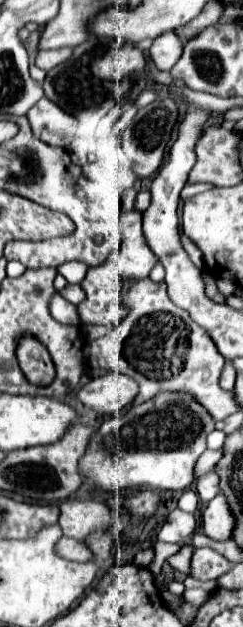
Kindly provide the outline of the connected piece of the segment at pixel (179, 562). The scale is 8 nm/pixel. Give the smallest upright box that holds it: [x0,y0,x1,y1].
[168,545,194,573]

